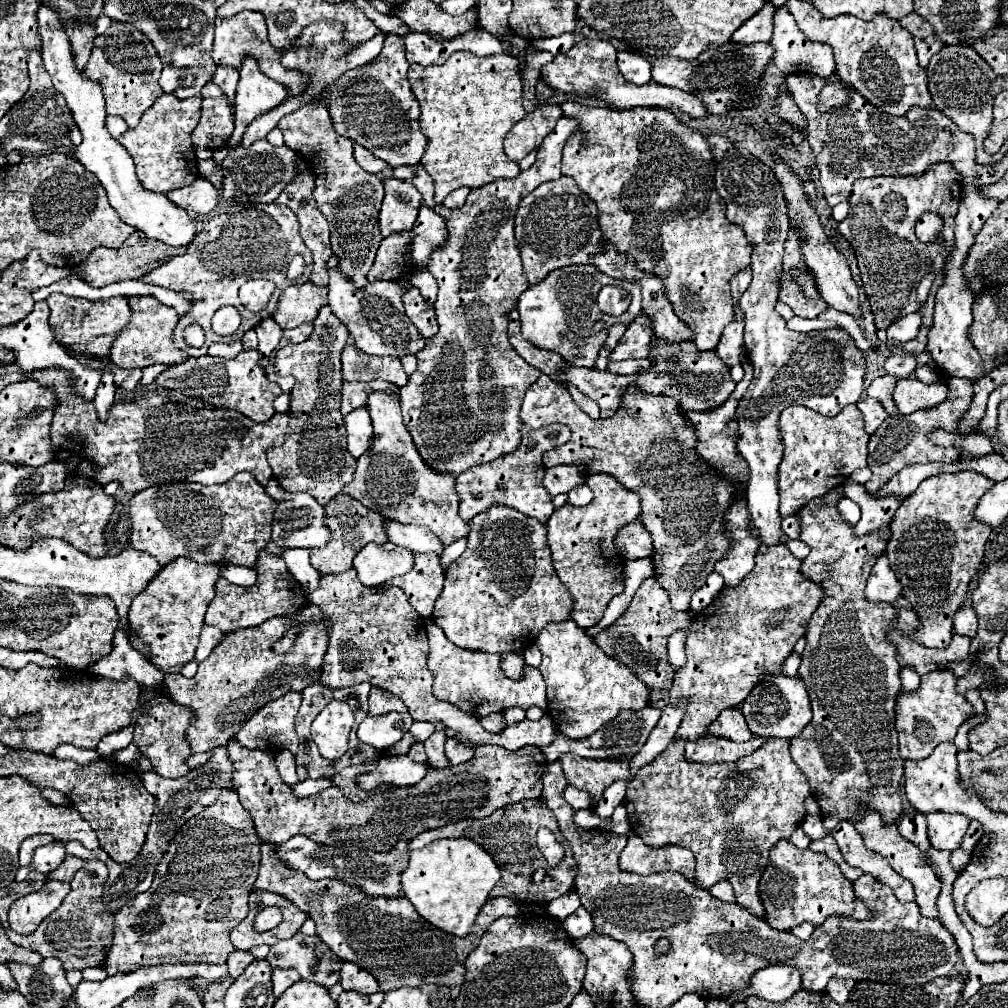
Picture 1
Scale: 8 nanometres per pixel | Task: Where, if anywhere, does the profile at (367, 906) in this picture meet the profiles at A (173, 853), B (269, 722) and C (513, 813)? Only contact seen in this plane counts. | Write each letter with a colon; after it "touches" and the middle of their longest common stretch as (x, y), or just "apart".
A: touches (258, 866)
B: apart
C: touches (507, 898)

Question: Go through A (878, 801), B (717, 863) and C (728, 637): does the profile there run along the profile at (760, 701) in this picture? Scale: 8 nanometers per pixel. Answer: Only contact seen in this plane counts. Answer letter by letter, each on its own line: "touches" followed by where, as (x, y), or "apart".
A: touches (810, 707)
B: touches (777, 737)
C: touches (757, 683)

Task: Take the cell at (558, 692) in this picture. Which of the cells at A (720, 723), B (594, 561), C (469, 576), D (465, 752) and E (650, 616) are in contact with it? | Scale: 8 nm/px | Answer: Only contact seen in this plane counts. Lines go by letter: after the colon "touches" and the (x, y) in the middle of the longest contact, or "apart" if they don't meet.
A: apart
B: touches (576, 624)
C: touches (547, 625)
D: apart
E: touches (621, 662)

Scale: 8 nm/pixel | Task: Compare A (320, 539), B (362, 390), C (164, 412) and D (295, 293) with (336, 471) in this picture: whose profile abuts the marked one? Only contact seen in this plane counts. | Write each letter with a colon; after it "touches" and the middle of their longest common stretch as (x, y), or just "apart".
A: touches (297, 492)
B: touches (340, 399)
C: touches (277, 446)
D: touches (318, 312)

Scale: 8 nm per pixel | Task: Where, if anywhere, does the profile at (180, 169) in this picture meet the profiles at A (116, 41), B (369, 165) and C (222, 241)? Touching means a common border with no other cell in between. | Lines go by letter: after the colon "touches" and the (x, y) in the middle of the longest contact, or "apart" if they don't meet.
A: touches (143, 112)
B: apart
C: apart

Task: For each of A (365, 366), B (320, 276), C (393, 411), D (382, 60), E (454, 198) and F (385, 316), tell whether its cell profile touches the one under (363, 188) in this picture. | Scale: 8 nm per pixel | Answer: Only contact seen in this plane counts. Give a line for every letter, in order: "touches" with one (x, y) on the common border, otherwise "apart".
A: apart
B: touches (315, 199)
C: apart
D: touches (333, 123)
E: apart
F: touches (346, 276)

